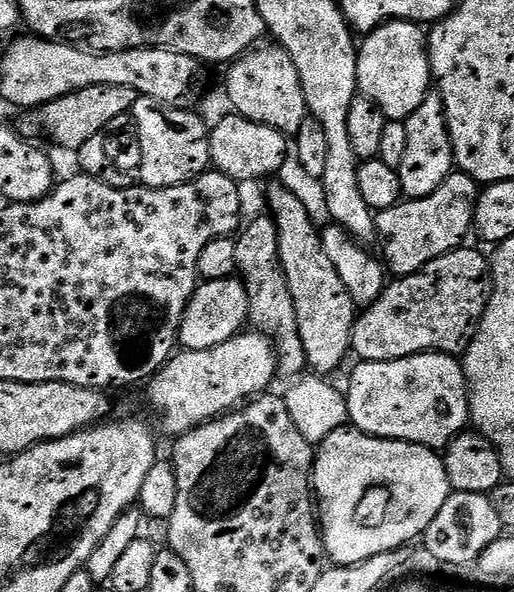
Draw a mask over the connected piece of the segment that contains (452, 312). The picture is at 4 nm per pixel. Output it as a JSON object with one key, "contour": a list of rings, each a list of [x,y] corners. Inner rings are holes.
{"contour":[[[457,247],[449,254],[441,254],[441,258],[433,258],[433,262],[413,274],[392,279],[384,288],[381,298],[358,313],[351,331],[351,352],[359,355],[360,361],[373,362],[400,360],[406,356],[416,356],[418,352],[466,352],[487,309],[487,299],[491,297],[491,266],[488,257],[483,257],[475,248],[467,247]]]}

